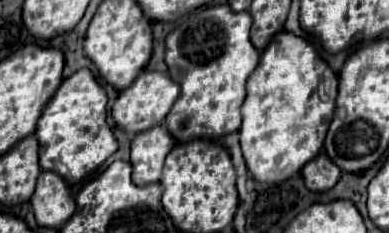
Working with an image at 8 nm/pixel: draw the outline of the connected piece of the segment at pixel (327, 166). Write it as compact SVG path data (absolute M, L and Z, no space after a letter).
M319 153L313 161L303 167L303 179L311 191L327 191L339 181L339 167L325 155Z

